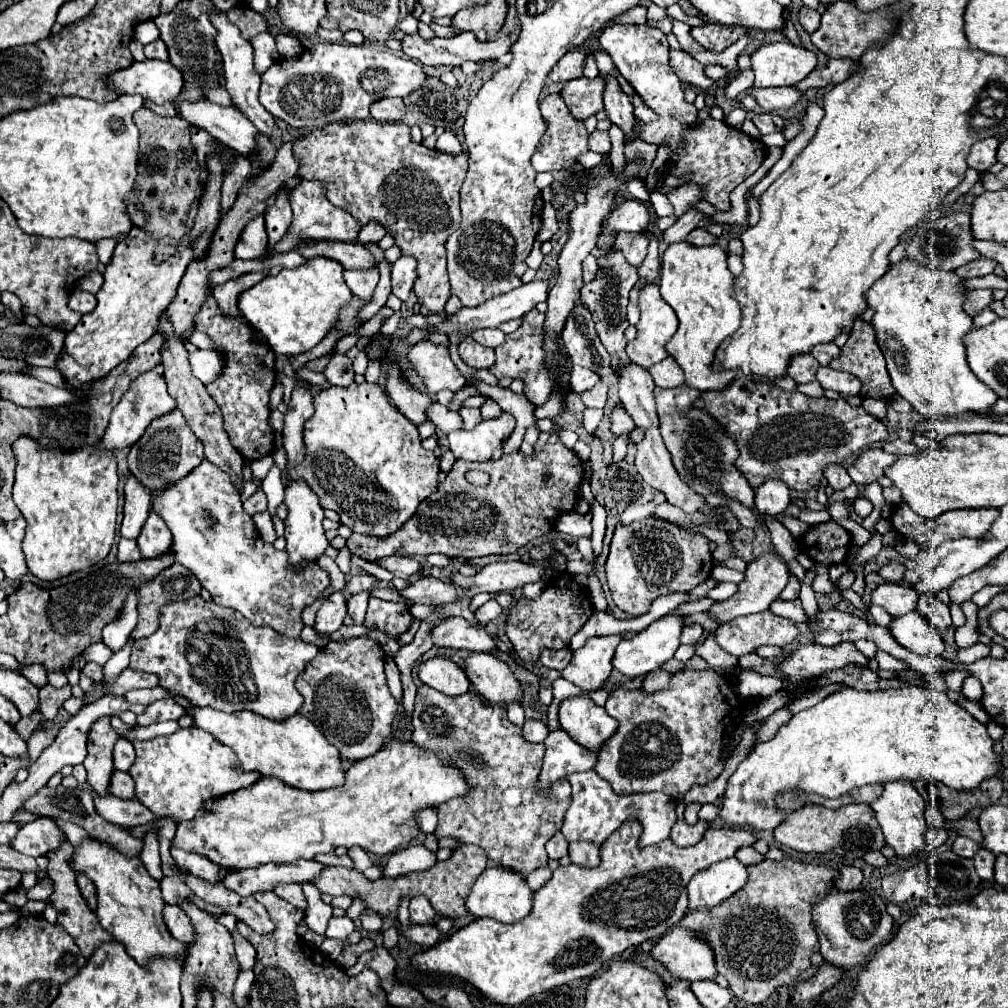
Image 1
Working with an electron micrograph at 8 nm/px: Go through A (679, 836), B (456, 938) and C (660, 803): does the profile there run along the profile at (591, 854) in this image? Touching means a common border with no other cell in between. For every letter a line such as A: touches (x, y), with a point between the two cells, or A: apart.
A: apart
B: touches (590, 866)
C: touches (585, 841)

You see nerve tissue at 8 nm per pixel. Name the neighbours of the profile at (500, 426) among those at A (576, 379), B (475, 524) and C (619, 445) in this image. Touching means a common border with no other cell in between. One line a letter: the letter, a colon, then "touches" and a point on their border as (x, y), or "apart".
A: apart
B: touches (472, 461)
C: apart

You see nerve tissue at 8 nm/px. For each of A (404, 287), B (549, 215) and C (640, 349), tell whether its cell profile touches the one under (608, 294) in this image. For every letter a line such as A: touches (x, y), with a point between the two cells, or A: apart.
A: apart
B: apart
C: touches (626, 352)

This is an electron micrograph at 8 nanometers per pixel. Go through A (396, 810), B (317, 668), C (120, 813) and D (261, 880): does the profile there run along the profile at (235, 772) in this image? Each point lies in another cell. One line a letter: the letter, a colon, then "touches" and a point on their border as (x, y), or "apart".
A: touches (216, 798)
B: apart
C: touches (146, 807)
D: apart

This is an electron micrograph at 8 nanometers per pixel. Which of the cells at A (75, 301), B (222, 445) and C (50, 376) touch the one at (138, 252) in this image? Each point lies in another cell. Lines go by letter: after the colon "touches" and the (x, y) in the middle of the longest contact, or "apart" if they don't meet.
A: touches (95, 305)
B: touches (158, 320)
C: touches (62, 375)

